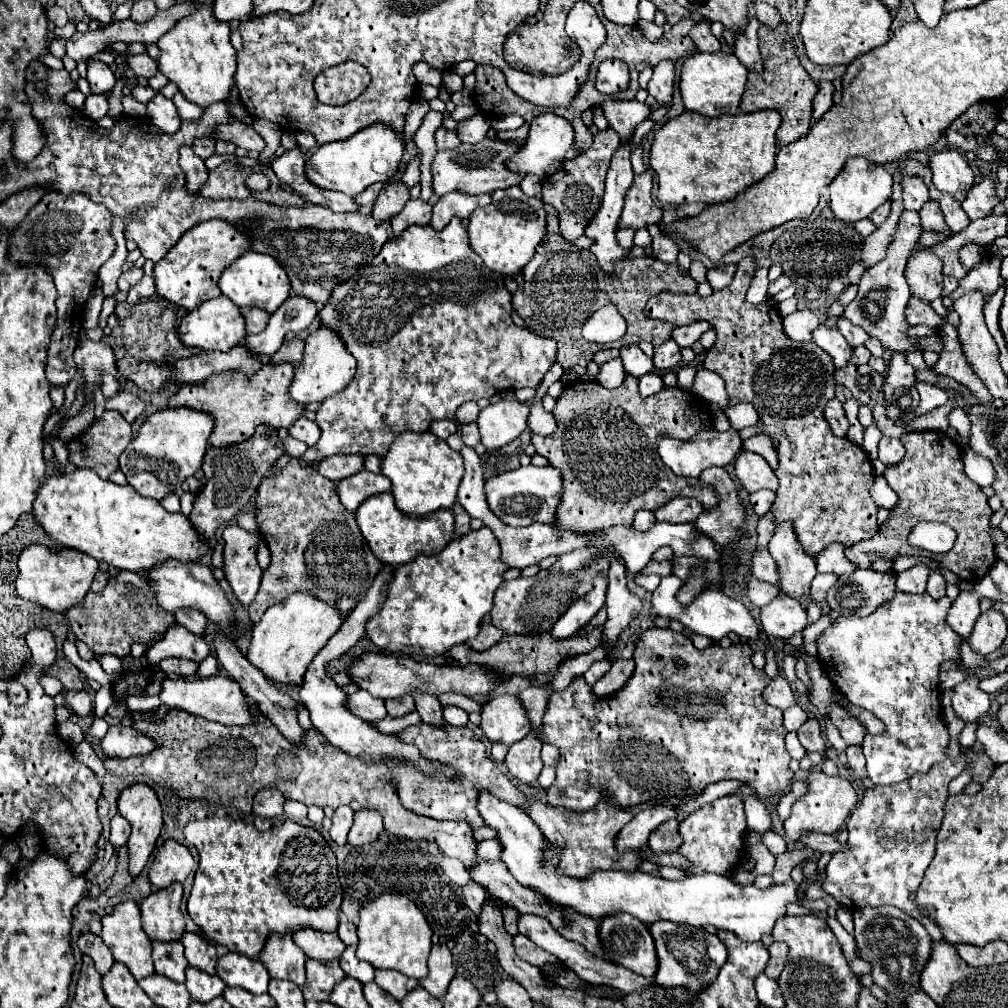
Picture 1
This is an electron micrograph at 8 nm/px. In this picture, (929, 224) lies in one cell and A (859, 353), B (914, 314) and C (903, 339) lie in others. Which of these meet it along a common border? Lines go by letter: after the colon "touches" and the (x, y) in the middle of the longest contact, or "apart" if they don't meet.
A: apart
B: apart
C: touches (919, 222)

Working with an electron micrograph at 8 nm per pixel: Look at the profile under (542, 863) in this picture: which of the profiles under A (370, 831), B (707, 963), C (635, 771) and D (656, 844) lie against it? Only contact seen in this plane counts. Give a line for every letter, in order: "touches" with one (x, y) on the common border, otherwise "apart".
A: apart
B: touches (675, 923)
C: apart
D: apart

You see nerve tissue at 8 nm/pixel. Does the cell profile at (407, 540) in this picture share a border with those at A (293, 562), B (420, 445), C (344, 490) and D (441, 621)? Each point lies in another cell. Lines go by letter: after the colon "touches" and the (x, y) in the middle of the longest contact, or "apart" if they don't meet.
A: touches (366, 540)
B: touches (413, 515)
C: touches (368, 497)
D: touches (426, 553)

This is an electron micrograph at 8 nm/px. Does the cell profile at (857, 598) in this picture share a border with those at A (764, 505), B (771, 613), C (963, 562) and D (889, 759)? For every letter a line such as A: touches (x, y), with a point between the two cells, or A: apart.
A: apart
B: apart
C: touches (864, 568)
D: touches (869, 613)

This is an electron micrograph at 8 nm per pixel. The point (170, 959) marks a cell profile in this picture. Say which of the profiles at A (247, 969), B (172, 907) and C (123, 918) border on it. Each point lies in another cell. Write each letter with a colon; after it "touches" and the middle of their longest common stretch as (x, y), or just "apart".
A: apart
B: touches (166, 941)
C: touches (151, 957)

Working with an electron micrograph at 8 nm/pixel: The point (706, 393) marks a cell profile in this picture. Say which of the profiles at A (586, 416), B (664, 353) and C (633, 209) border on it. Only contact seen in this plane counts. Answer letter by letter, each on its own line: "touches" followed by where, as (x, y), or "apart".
A: touches (701, 398)
B: apart
C: apart

